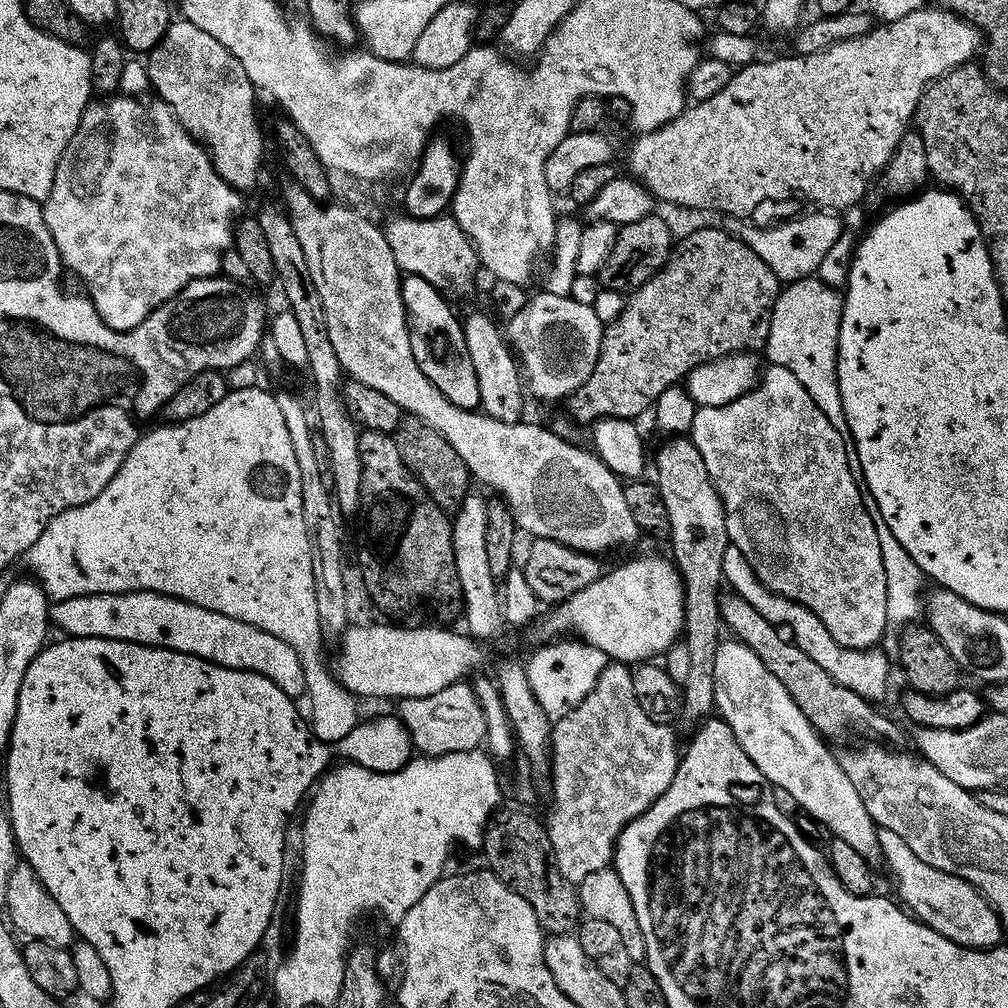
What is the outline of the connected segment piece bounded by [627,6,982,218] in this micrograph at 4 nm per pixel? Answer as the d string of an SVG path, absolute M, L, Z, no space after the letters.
M925 6L914 10L914 14L906 14L906 18L898 18L889 24L877 23L869 27L866 34L849 40L841 40L839 44L829 44L828 47L814 54L805 56L791 54L792 56L780 56L777 60L769 58L737 67L726 86L722 87L718 94L685 107L675 120L662 125L656 132L637 135L635 137L637 140L633 142L632 149L628 152L629 170L627 171L633 177L639 178L657 201L669 200L680 208L697 208L700 212L721 212L724 216L748 218L759 204L764 204L775 196L788 196L791 192L796 196L805 196L806 199L813 200L821 209L845 210L864 200L864 176L884 168L894 154L894 148L904 134L906 125L915 117L916 107L925 88L938 77L947 74L950 69L967 65L971 61L968 59L975 52L977 55L981 44L982 36L975 25L939 6L932 6L932 8Z

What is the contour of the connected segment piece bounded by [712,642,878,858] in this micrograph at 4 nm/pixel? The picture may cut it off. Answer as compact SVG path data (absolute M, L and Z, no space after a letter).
M731 642L732 644L721 643L716 649L716 655L712 657L712 669L714 670L714 705L715 711L719 713L726 723L730 726L730 730L734 734L734 738L742 746L742 750L750 758L750 762L754 762L754 766L758 766L758 770L768 780L769 785L782 787L794 797L800 810L808 811L814 819L820 824L825 824L832 831L831 835L837 840L846 842L849 846L854 846L854 850L858 850L858 854L871 857L871 852L877 851L876 834L877 825L873 824L870 814L866 810L866 806L862 806L862 798L858 798L858 790L854 790L854 782L850 782L850 778L846 778L846 774L842 770L839 759L827 748L825 737L813 728L811 722L806 718L806 714L802 714L802 710L798 710L798 702L794 702L794 698L790 698L790 694L786 690L786 686L782 686L782 682L778 682L778 678L774 678L774 674L770 674L770 670L766 670L766 666L762 662L762 658L758 658L758 654L754 654L754 650L750 650L745 644L739 642Z

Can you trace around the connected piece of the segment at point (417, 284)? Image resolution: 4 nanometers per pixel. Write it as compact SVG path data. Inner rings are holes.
M405 275L400 282L400 293L404 303L404 314L408 322L410 346L414 350L414 362L430 378L450 402L459 408L476 410L480 408L480 395L478 394L478 378L474 374L474 362L470 362L470 354L466 346L464 329L461 321L456 320L448 306L445 293L436 288L426 278L421 276Z

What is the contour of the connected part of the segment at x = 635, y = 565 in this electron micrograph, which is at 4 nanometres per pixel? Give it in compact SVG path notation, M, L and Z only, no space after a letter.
M640 556L637 560L628 560L625 564L618 565L613 572L605 571L590 586L559 601L553 607L556 609L552 612L552 628L556 632L564 632L560 634L579 634L585 644L602 650L609 661L632 666L637 662L651 661L655 652L664 652L676 639L681 639L684 630L685 595L683 579L671 559Z

